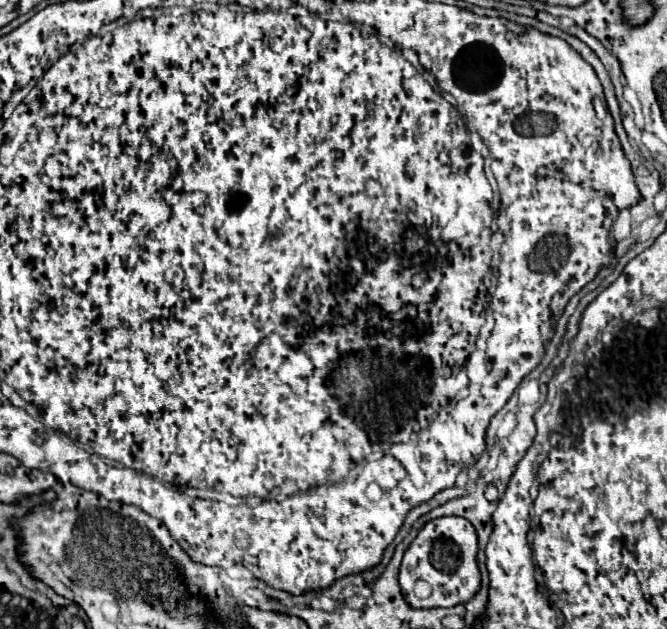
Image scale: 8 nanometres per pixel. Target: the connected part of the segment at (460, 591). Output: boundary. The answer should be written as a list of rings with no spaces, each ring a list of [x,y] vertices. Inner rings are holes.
[[[441,516],[427,522],[409,544],[399,568],[398,579],[405,600],[413,608],[455,606],[471,600],[481,584],[481,574],[477,568],[477,534],[473,524],[459,516]],[[417,580],[427,580],[433,586],[429,598],[421,600],[413,596],[413,584]]]

